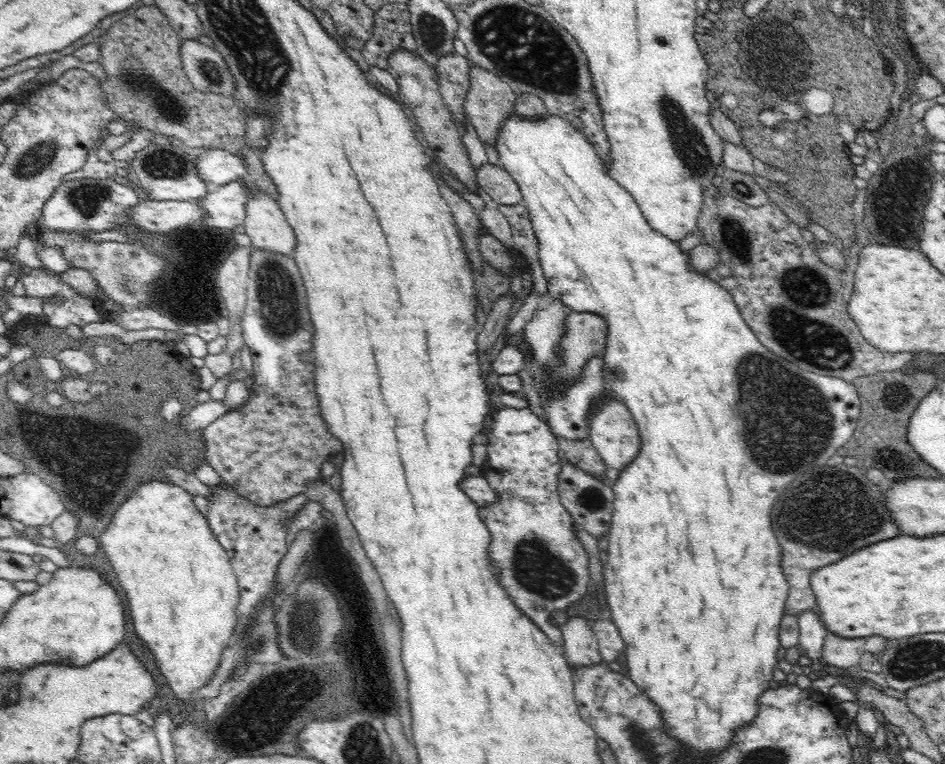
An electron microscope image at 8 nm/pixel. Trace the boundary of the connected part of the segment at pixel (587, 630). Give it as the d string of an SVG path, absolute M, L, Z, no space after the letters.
M572 618L565 624L559 625L564 648L563 657L572 668L579 665L593 665L604 662L601 657L596 635L591 626L580 618Z

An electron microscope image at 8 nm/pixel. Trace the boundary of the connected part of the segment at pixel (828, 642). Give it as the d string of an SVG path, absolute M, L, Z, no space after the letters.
M828 630L822 645L823 660L834 668L859 666L862 652L877 652L889 647L889 640L882 636L842 637Z

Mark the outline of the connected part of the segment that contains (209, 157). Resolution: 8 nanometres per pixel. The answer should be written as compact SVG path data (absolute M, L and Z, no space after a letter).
M207 147L200 150L196 166L198 176L211 188L248 177L244 160L225 149Z

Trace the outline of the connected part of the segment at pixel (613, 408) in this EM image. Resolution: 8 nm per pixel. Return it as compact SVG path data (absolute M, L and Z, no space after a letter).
M620 400L603 401L589 421L589 440L606 467L623 469L640 449L637 424Z

